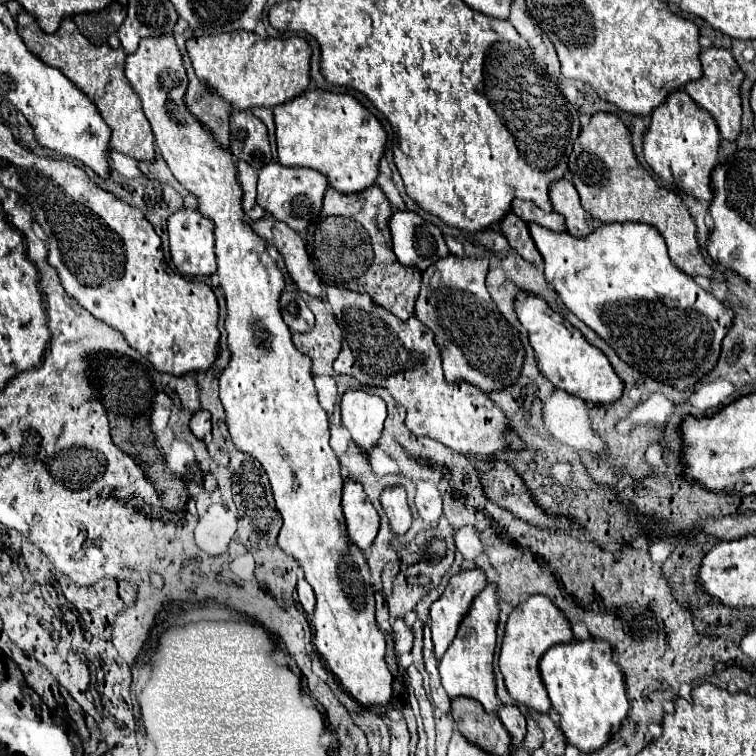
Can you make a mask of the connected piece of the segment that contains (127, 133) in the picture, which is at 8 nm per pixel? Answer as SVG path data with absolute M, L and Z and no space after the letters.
M21 11L17 15L19 35L29 45L29 49L47 65L57 67L67 79L71 79L99 109L103 119L113 131L111 147L119 153L125 153L137 161L155 161L155 141L149 127L149 121L141 109L139 95L129 87L129 81L123 73L125 51L123 47L111 49L107 43L93 45L77 31L77 25L71 17L65 17L55 33L45 33L37 25L31 13Z

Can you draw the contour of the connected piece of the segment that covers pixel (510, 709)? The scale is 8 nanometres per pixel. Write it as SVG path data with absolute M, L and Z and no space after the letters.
M501 705L497 715L503 721L509 735L513 737L513 747L517 747L525 737L525 717L523 717L523 713L519 711L517 705Z

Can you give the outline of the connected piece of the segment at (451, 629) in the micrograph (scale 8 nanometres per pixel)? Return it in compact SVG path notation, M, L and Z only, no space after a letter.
M467 569L459 571L449 579L449 585L439 601L431 605L431 619L429 627L433 633L435 657L441 659L451 641L455 639L457 625L467 615L473 599L481 593L487 585L487 577L481 569Z

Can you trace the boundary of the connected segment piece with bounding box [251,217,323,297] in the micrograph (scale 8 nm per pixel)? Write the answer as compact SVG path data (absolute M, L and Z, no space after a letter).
M263 217L259 221L251 221L251 227L255 227L255 233L259 233L269 245L277 247L279 253L285 259L287 271L299 291L311 295L311 297L321 297L321 279L311 263L311 255L307 253L305 239L295 233L291 227L285 223L273 219L273 217Z

